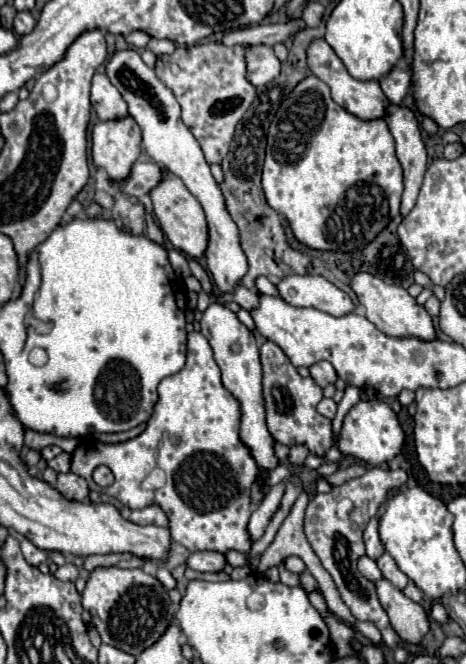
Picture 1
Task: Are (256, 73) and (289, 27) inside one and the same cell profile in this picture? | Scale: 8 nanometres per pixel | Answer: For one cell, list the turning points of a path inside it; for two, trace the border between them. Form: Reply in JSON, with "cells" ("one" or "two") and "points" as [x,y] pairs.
{"cells":"two","points":[[248,46],[264,45],[272,47]]}

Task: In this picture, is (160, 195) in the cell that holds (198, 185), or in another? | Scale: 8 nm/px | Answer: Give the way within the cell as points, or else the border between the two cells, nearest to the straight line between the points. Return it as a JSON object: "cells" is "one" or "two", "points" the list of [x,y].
{"cells":"two","points":[[161,167],[165,166],[172,174],[178,176],[204,209],[205,219],[208,223],[208,247],[205,249],[203,259]]}

